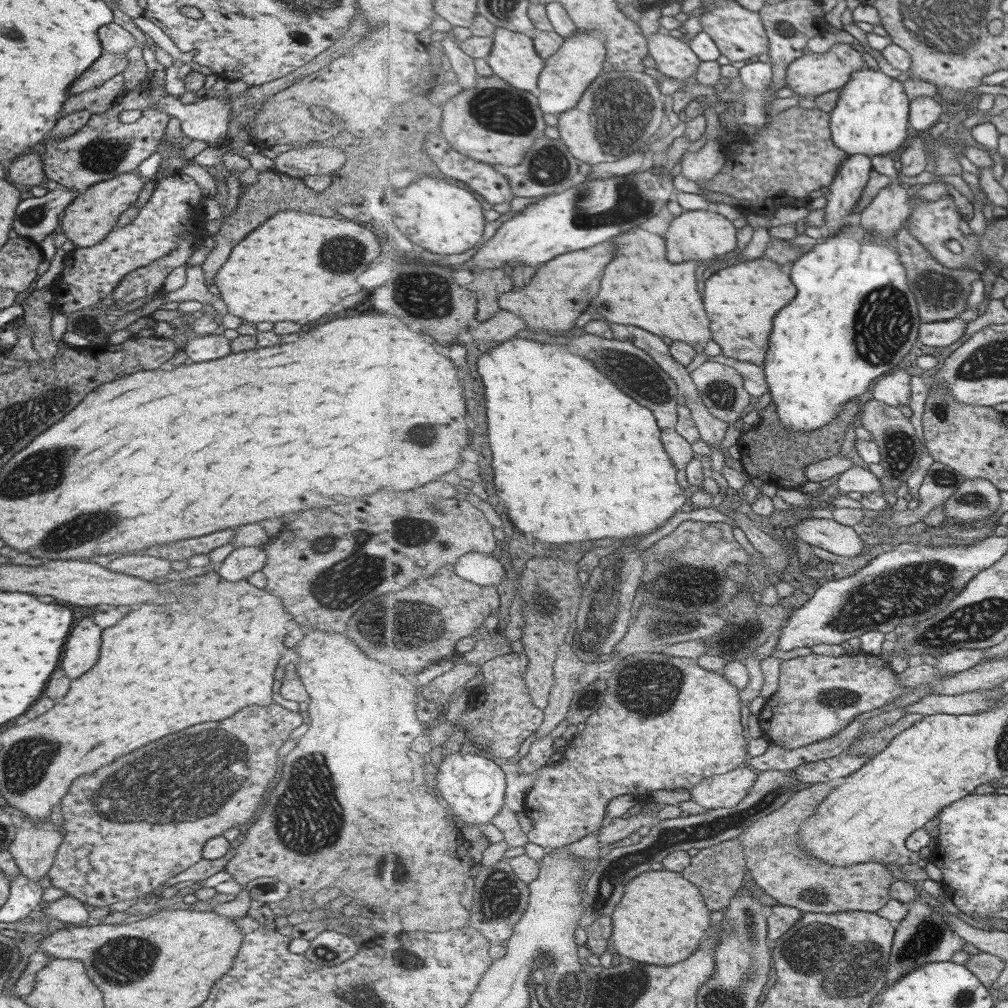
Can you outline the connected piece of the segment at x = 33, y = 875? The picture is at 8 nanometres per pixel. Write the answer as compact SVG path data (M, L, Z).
M18 823L14 839L8 844L6 850L20 873L37 882L53 865L53 858L55 858L55 852L61 844L62 837L59 831L49 827Z

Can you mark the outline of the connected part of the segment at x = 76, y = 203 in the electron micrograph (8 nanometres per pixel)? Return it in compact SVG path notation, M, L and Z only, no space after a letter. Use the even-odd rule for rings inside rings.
M133 170L131 173L116 174L109 180L89 185L63 209L60 230L75 248L89 248L98 244L116 226L119 214L134 204L144 181L142 176Z

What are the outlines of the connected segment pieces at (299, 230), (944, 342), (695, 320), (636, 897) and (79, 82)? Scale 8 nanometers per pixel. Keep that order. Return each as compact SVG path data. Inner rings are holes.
M287 209L275 213L267 222L263 222L259 228L255 228L251 234L247 234L241 242L237 242L229 254L229 258L223 262L223 266L215 272L215 286L221 294L221 300L227 304L227 312L247 320L249 322L281 322L281 320L289 320L289 322L299 322L299 320L317 320L321 316L325 316L341 298L349 296L349 294L357 294L361 288L355 282L355 278L365 270L365 266L371 266L369 270L376 271L377 266L380 264L380 244L379 239L372 233L369 228L365 228L365 224L355 224L353 220L349 222L348 218L342 217L327 217L313 216L311 213L304 213L303 211L295 211L294 209Z
M959 318L935 323L923 323L920 328L920 342L927 346L945 348L965 336L967 323Z
M639 227L623 232L621 235L617 234L615 247L617 247L615 260L608 265L601 282L601 290L593 299L591 308L607 322L638 326L661 338L670 338L672 341L682 340L691 344L698 342L704 345L709 340L713 340L704 300L701 298L701 292L697 290L697 272L700 272L699 268L705 264L693 260L673 264L673 261L668 260L666 239Z
M648 871L626 885L623 900L615 907L612 941L621 956L657 966L673 966L687 960L700 950L701 940L711 928L711 910L705 904L701 888L677 872Z
M102 54L81 76L77 76L77 80L67 88L66 94L70 97L97 88L113 75L120 74L125 66L126 54Z

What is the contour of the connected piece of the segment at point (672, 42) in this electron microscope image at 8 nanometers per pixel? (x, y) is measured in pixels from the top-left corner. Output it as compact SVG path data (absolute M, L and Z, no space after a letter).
M672 32L668 35L660 33L647 37L649 55L653 58L654 68L662 75L684 82L691 76L696 76L702 60L691 49L689 43L681 42L678 35Z

